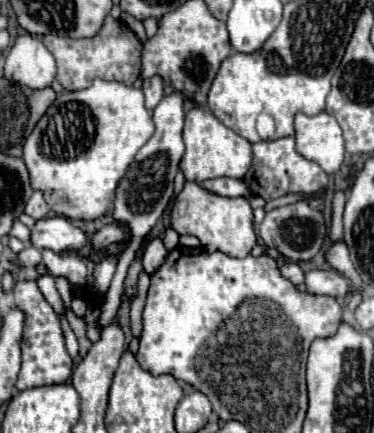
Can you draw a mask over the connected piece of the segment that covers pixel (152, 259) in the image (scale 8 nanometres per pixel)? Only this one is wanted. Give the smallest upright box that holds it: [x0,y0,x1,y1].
[145,238,167,274]

